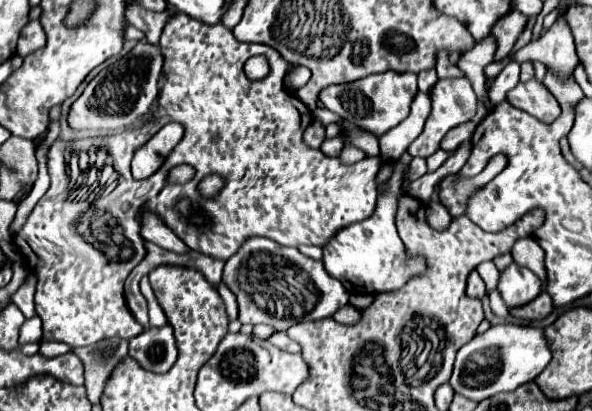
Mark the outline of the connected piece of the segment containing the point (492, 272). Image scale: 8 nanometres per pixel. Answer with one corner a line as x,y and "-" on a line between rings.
483,262
477,266
477,272
479,276
483,278
483,282
487,284
487,292
491,292
493,288
497,288
497,282
499,282
499,270
495,268
493,262

